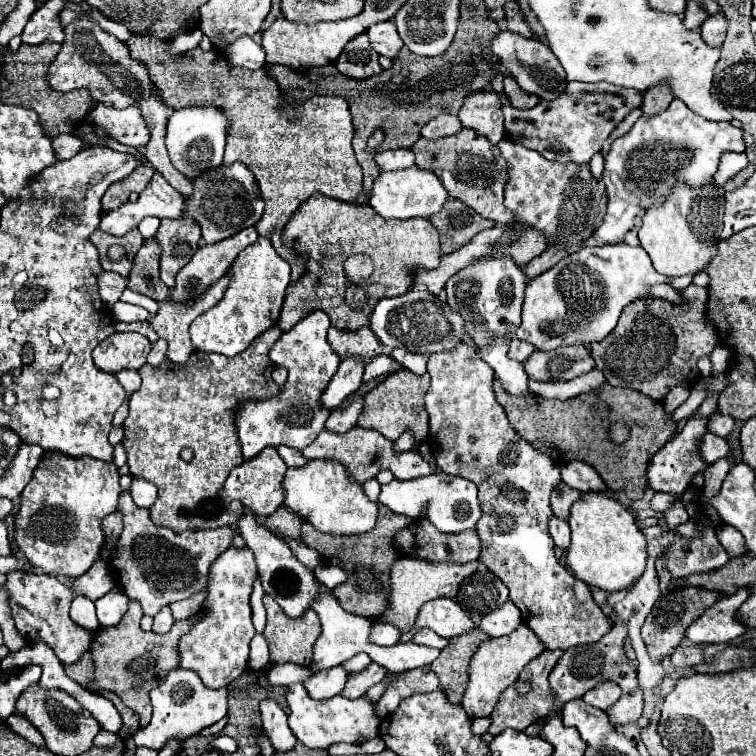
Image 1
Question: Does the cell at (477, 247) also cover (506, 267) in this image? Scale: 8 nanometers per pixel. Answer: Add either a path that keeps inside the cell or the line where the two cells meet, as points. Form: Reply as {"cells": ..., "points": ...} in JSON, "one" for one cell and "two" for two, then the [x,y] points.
{"cells":"two","points":[[444,289],[447,281],[455,273],[461,272],[461,269],[481,259],[510,255],[517,262],[517,265],[525,267]]}

